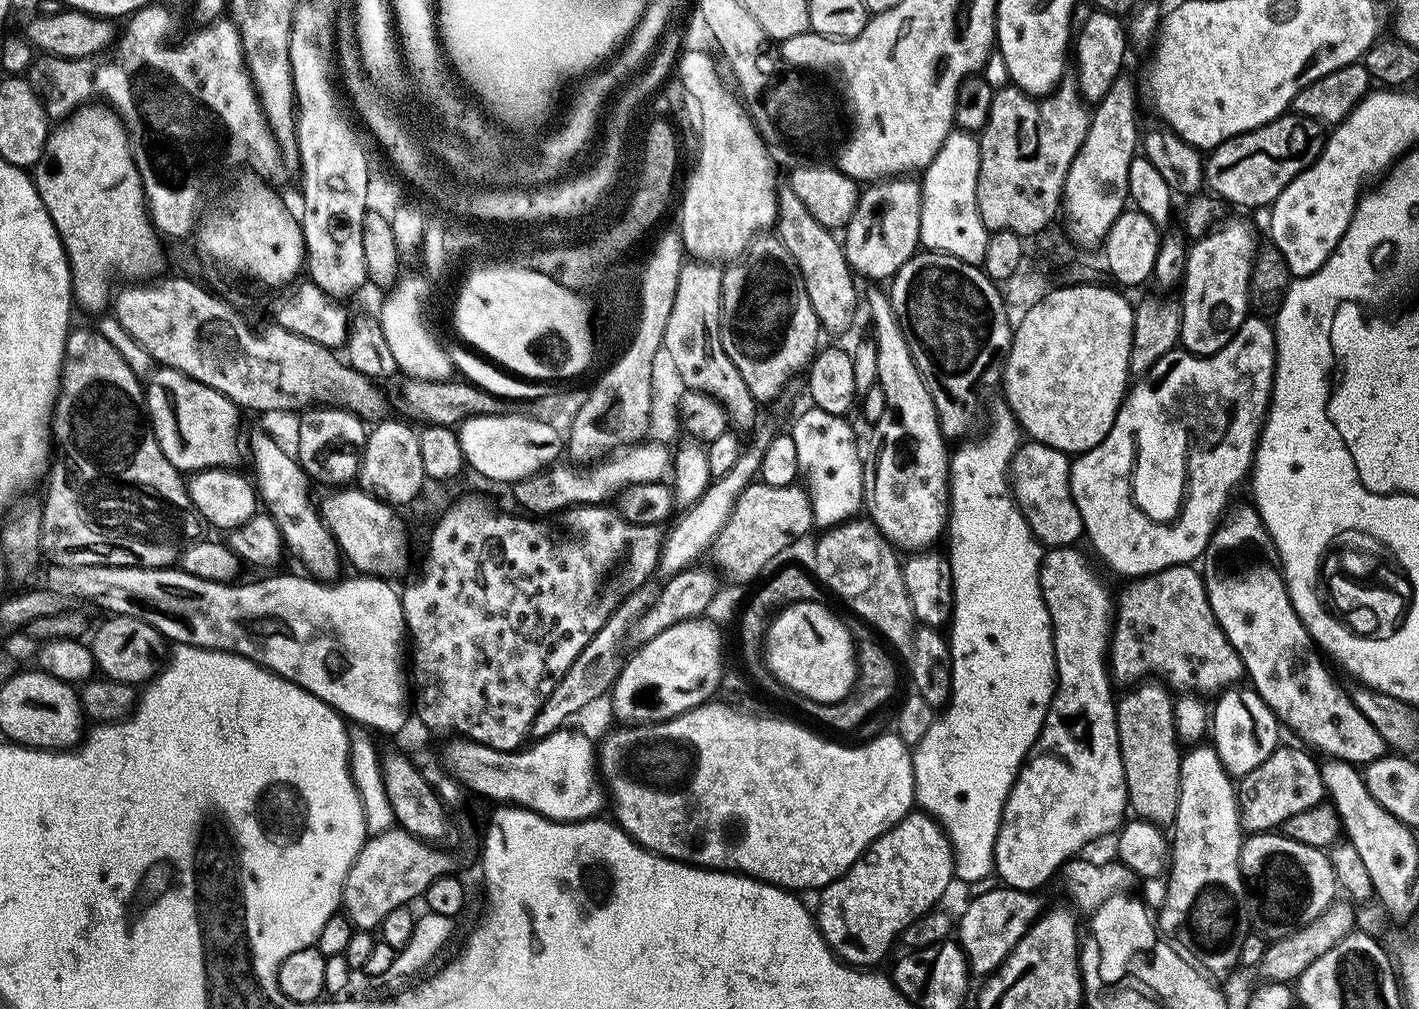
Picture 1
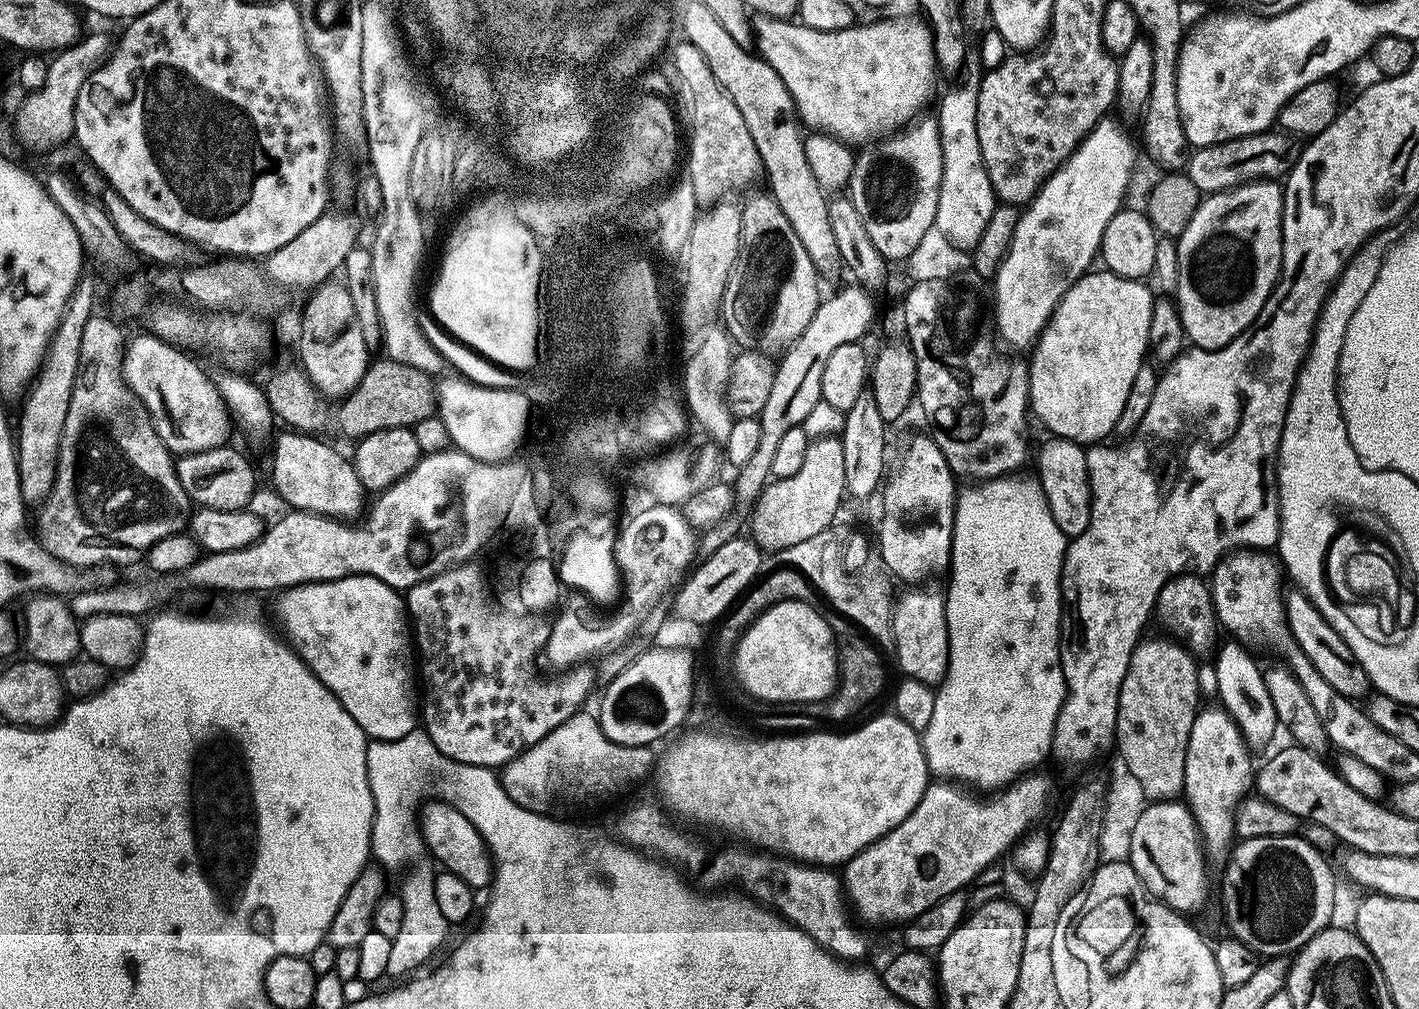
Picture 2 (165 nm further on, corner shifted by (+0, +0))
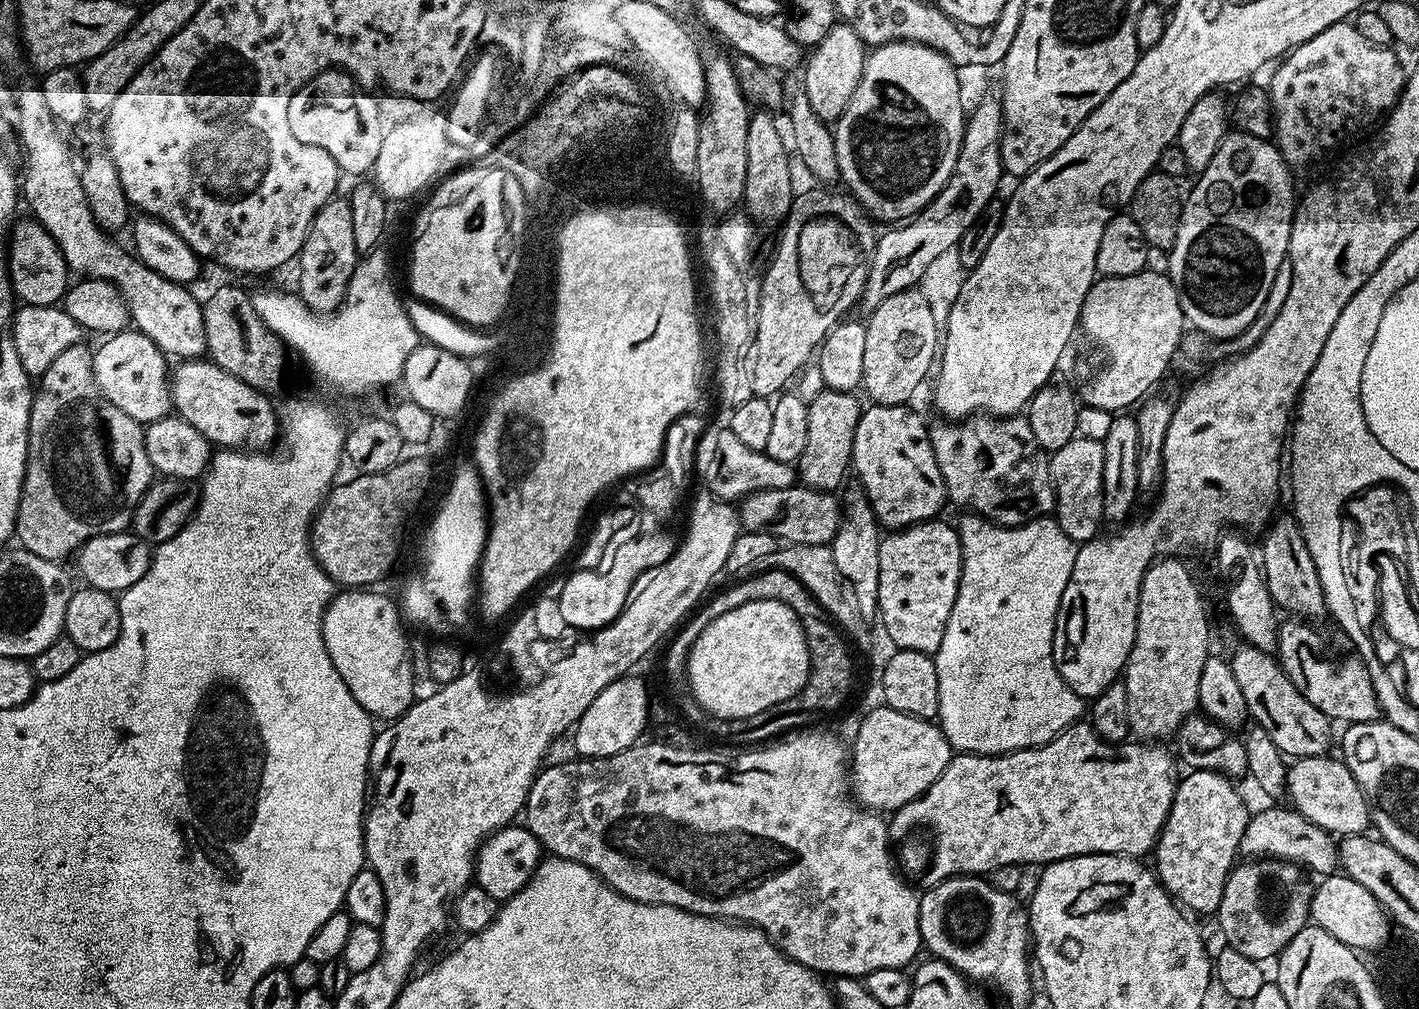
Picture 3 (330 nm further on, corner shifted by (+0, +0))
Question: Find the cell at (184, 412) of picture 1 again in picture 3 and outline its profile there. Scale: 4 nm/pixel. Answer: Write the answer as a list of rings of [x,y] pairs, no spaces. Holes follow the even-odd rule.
[[[135,330],[117,332],[105,340],[108,341],[92,354],[93,378],[99,394],[144,426],[169,415],[173,411],[170,364],[160,348]]]

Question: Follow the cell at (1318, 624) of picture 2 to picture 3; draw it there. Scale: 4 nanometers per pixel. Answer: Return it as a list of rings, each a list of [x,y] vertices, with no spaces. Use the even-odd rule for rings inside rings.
[[[1288,514],[1281,520],[1273,519],[1267,528],[1268,537],[1264,540],[1264,556],[1262,552],[1262,571],[1264,581],[1268,583],[1272,595],[1272,603],[1283,611],[1285,608],[1293,617],[1316,622],[1312,620],[1328,612],[1328,603],[1324,597],[1322,582],[1318,578],[1318,570],[1314,566],[1314,558],[1310,558],[1310,550],[1302,538],[1295,515]]]

